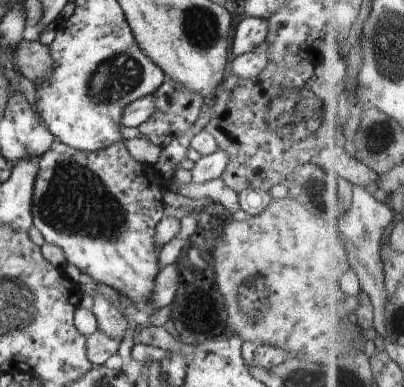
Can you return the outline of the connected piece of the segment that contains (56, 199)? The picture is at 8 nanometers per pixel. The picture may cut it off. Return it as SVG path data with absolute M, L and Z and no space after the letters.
M56 140L39 160L32 192L33 226L46 243L62 248L68 264L90 275L96 283L100 282L108 289L127 296L138 309L139 315L146 313L149 316L157 311L153 307L152 294L160 270L159 254L162 247L156 246L154 235L156 225L165 216L164 192L160 186L160 174L153 167L132 158L124 141L114 142L106 150L84 152Z

